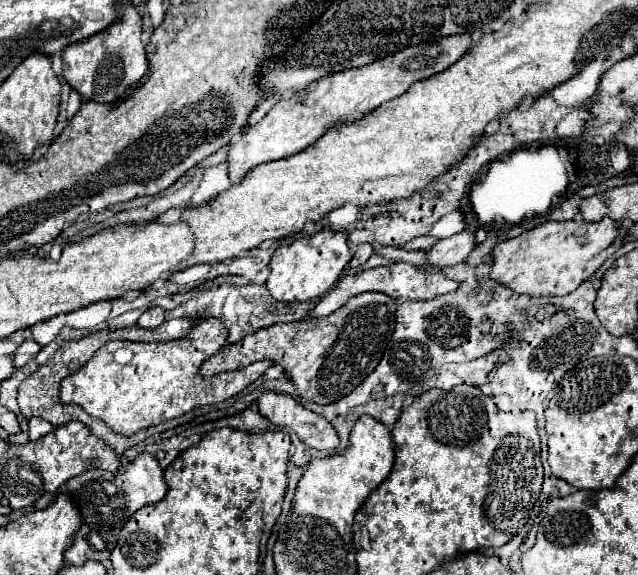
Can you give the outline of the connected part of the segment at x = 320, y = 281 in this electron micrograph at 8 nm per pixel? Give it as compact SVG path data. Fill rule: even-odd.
M321 229L311 237L303 237L291 245L277 247L269 263L271 277L265 285L277 301L309 301L313 297L325 295L337 283L351 257L353 255L347 245L347 233Z

